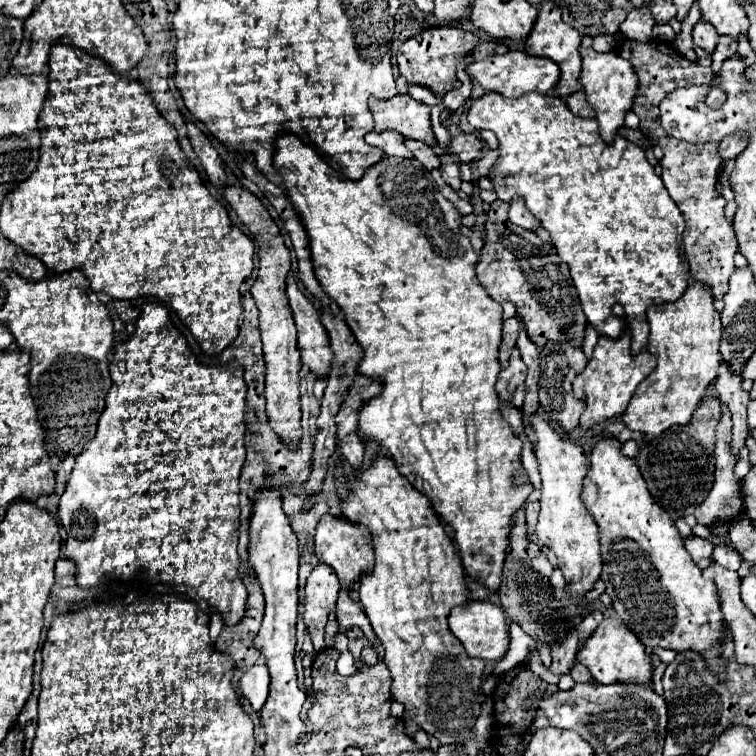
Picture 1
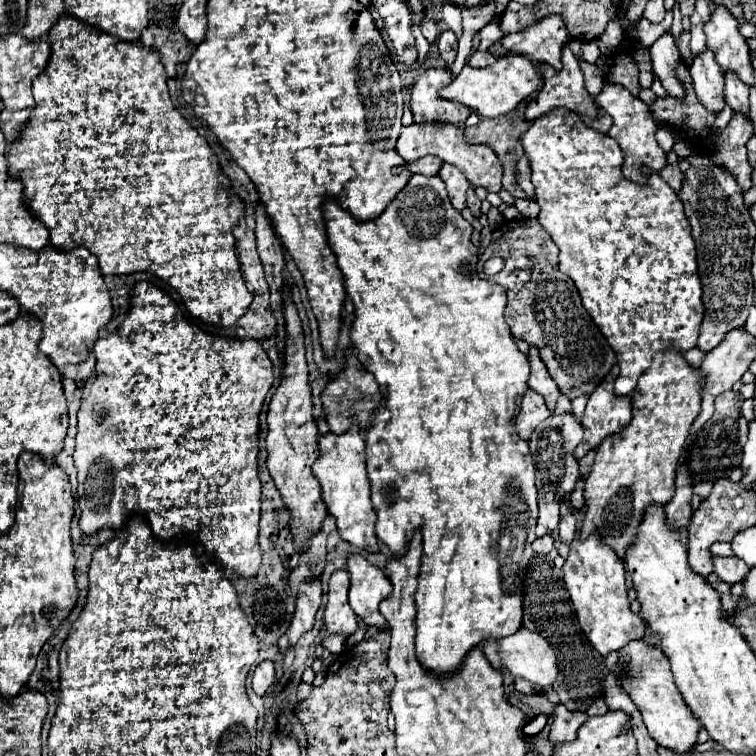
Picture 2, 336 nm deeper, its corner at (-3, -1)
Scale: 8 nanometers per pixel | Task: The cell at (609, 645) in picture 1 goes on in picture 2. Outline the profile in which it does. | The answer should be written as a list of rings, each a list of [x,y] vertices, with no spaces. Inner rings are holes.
[[[635,639],[635,641],[629,641],[619,651],[619,655],[629,657],[629,663],[623,667],[621,687],[631,697],[631,701],[637,705],[649,735],[659,745],[685,753],[691,745],[697,743],[699,723],[693,719],[693,713],[689,711],[687,703],[677,691],[675,681],[671,677],[671,669],[667,665],[667,657],[663,657],[663,651],[655,645],[649,645],[645,639]]]

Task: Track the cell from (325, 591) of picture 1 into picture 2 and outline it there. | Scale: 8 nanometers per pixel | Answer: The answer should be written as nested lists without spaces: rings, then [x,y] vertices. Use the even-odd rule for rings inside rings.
[[[339,569],[329,579],[327,605],[323,613],[323,621],[329,633],[351,635],[357,629],[357,617],[347,603],[347,591],[349,591],[349,573],[345,569]]]

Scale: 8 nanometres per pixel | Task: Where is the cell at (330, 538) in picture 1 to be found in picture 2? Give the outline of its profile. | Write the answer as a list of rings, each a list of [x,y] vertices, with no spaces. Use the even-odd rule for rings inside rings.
[[[353,553],[347,557],[347,571],[351,575],[349,605],[363,619],[365,625],[375,625],[385,629],[385,619],[379,613],[379,603],[389,597],[391,583],[387,575],[371,565],[363,555]]]

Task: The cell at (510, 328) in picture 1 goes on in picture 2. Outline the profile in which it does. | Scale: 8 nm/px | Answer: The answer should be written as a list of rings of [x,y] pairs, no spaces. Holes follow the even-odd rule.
[[[529,347],[529,363],[531,363],[531,375],[529,375],[529,389],[541,393],[545,397],[545,403],[549,409],[555,407],[557,397],[559,397],[559,389],[555,385],[555,381],[551,381],[551,375],[547,373],[547,367],[543,365],[539,353],[535,351],[535,347]]]

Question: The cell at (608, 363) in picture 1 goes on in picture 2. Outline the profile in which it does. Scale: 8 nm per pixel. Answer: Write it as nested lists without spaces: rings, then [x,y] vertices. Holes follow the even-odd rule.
[[[617,367],[611,369],[611,373],[597,385],[597,389],[589,395],[585,413],[583,413],[583,441],[575,449],[575,457],[581,459],[589,449],[595,449],[603,437],[617,433],[631,421],[631,409],[633,401],[629,395],[619,397],[613,391],[613,381],[615,381]]]

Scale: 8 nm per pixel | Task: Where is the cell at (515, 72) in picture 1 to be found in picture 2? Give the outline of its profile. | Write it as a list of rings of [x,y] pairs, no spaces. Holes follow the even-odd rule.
[[[505,55],[499,57],[495,65],[485,69],[475,69],[471,65],[465,65],[461,73],[447,87],[439,91],[439,95],[443,99],[451,99],[471,107],[481,117],[499,117],[513,111],[523,99],[533,95],[539,87],[541,87],[541,77],[537,75],[533,63],[527,57]]]

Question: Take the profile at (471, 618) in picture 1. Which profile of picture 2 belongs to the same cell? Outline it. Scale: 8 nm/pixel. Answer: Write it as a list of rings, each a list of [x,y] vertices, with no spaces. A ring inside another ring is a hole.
[[[521,627],[513,635],[501,637],[497,645],[501,665],[513,677],[523,677],[541,687],[553,685],[557,677],[555,653],[539,633]]]

